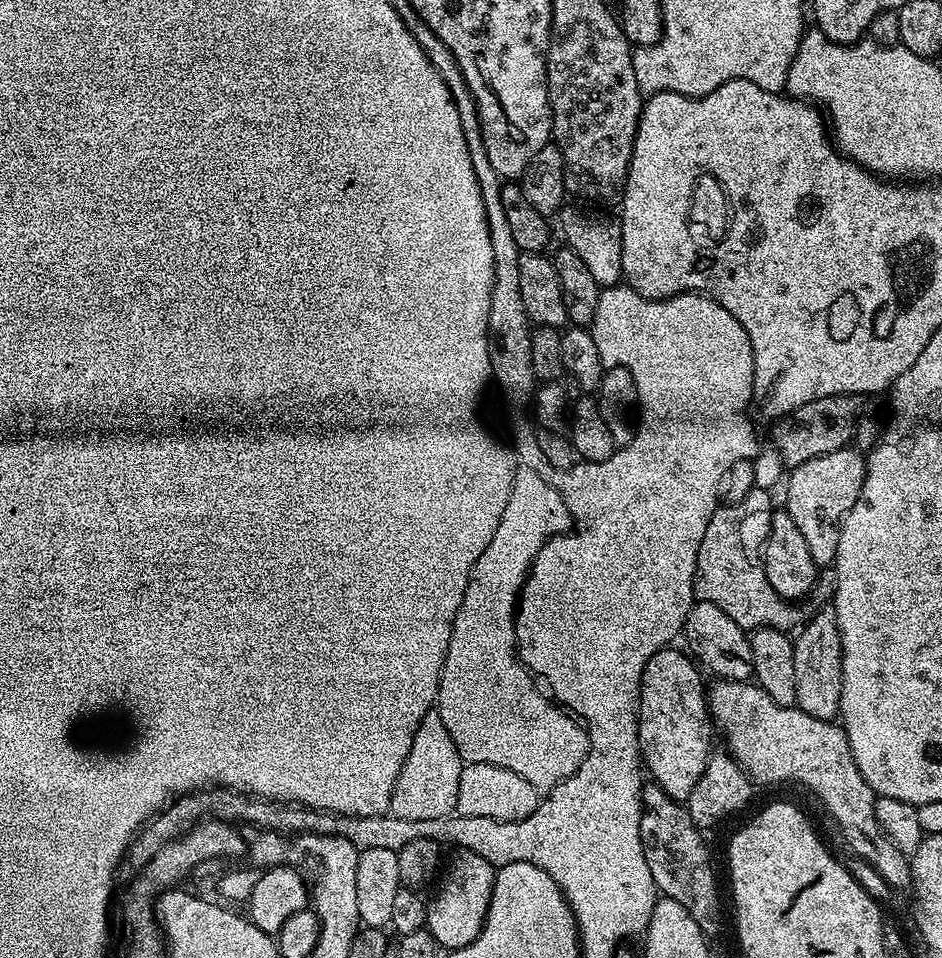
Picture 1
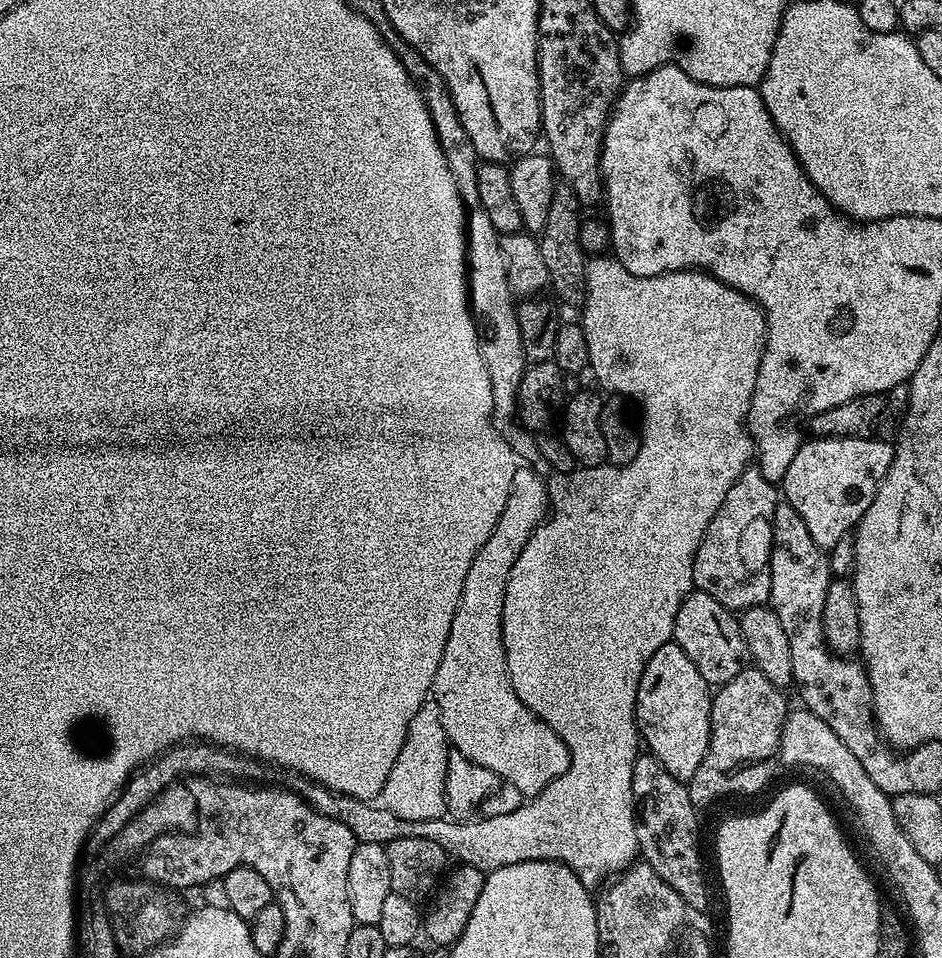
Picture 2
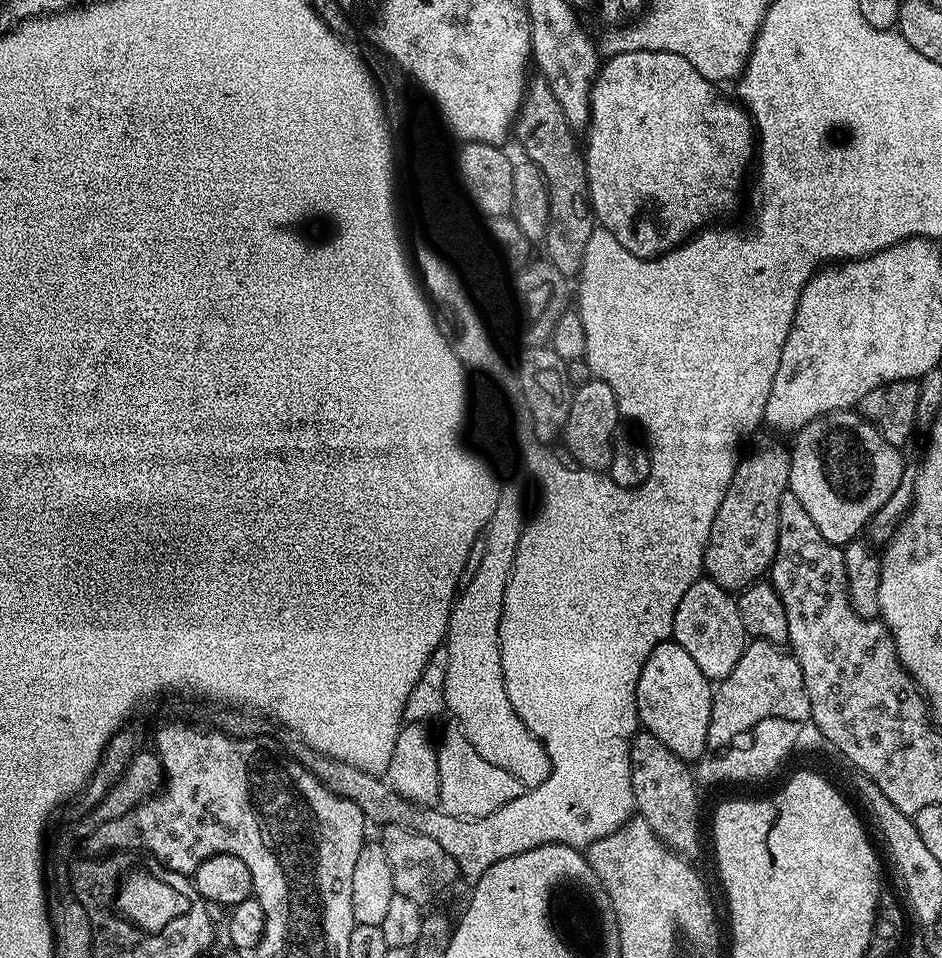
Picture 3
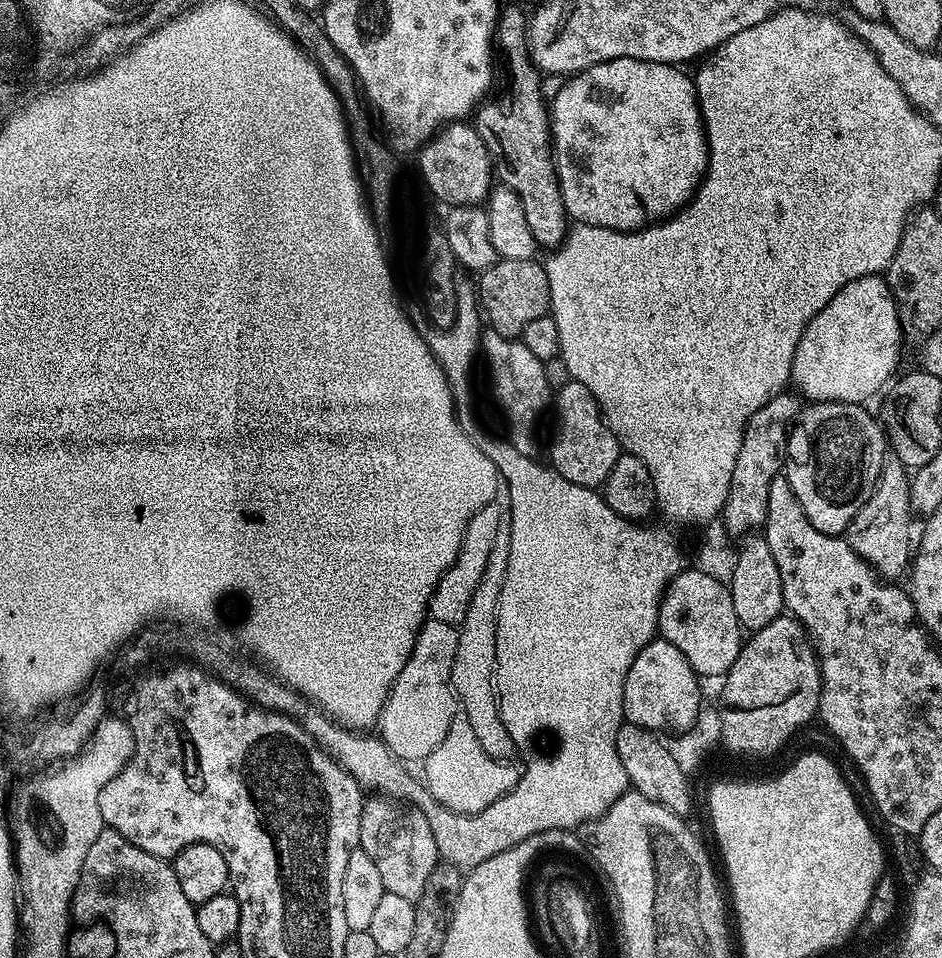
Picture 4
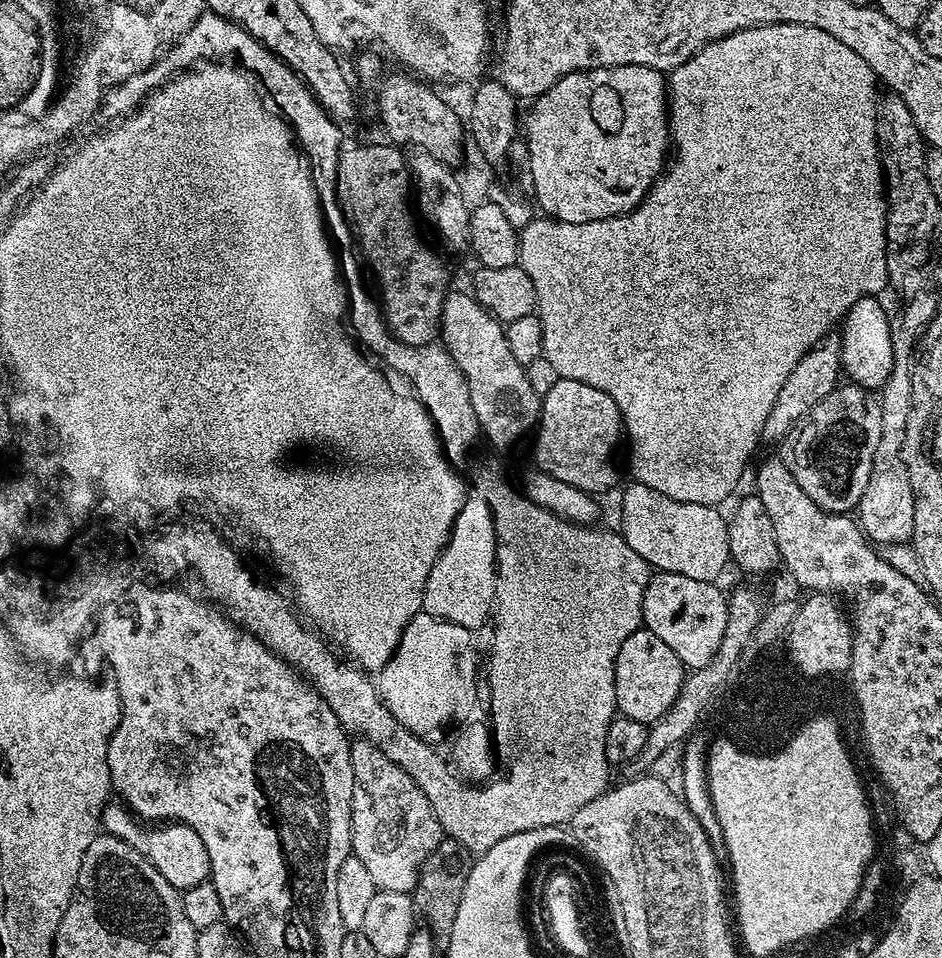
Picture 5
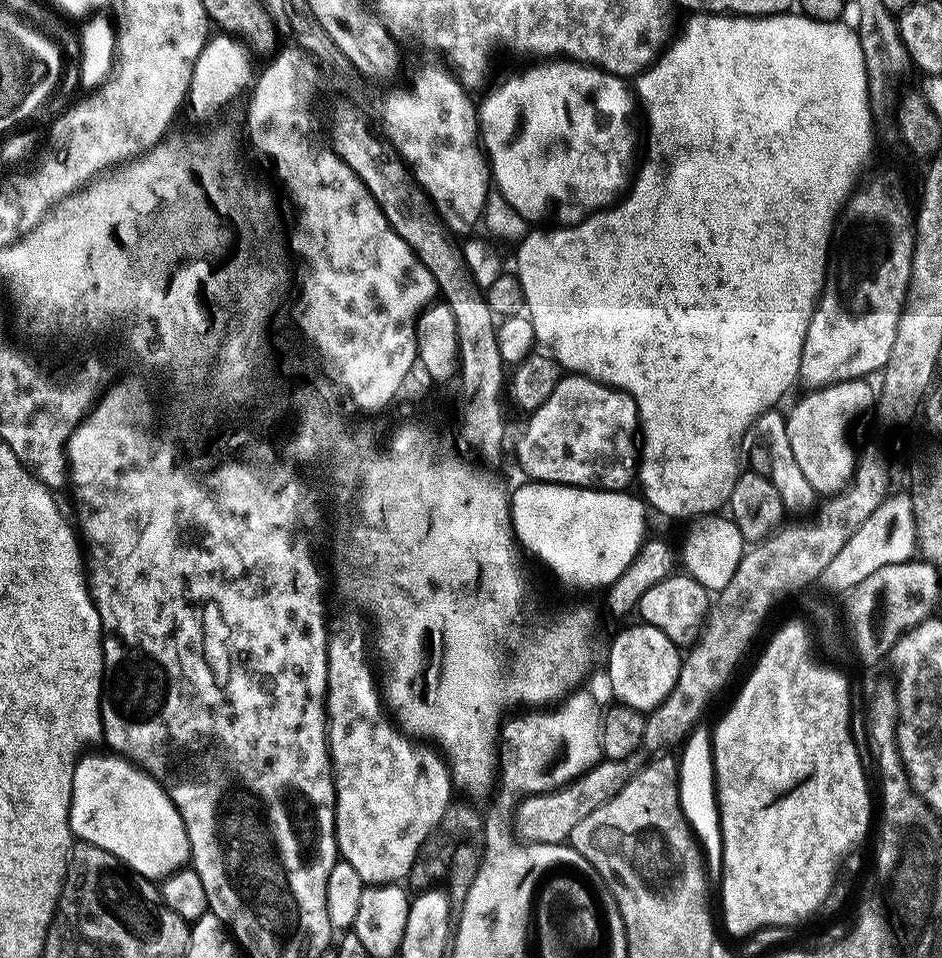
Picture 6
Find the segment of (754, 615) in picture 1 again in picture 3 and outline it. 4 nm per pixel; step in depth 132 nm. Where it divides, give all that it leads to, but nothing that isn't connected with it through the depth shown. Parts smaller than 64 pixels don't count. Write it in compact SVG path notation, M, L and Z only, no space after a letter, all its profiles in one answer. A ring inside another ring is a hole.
M767 434L748 453L741 455L736 461L734 478L730 478L730 486L722 498L722 506L718 506L718 514L714 514L714 526L710 526L710 538L704 551L704 572L707 579L718 586L727 588L736 594L757 583L760 576L769 571L776 553L776 511L780 505L780 495L789 491L790 452L779 444L777 437Z

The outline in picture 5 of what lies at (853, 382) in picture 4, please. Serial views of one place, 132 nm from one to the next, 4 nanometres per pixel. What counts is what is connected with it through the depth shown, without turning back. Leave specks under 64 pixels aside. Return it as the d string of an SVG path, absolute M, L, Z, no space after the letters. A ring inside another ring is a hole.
M864 296L854 302L842 321L844 333L838 336L840 342L840 367L851 383L859 384L865 390L883 389L892 372L892 329L889 313L884 313L881 301L875 296Z

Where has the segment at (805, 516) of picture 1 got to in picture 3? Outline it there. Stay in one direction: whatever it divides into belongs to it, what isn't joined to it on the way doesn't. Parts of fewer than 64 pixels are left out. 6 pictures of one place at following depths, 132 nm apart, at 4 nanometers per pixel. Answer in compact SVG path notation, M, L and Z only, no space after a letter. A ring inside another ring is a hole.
M841 410L827 412L809 422L806 427L795 433L793 444L790 444L790 478L788 486L802 502L802 510L810 514L810 522L818 526L818 534L826 538L826 542L841 546L851 544L856 536L865 531L868 521L883 504L890 499L890 494L898 490L898 486L906 479L904 460L900 457L901 449L891 444L879 428L868 423L859 411Z

